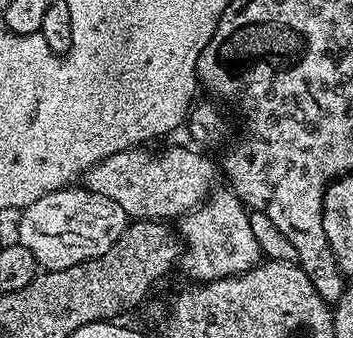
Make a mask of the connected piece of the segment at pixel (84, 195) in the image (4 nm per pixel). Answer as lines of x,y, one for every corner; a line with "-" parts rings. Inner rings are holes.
68,185
59,191
51,191
42,195
33,205
22,208
19,219
19,235
17,242
25,245
33,257
37,257
40,268
48,271
69,269
69,265
77,265
81,261
89,261
93,257
101,257
119,240
129,226
129,216
117,201
109,201
109,197
101,197
101,193
93,193
83,185

